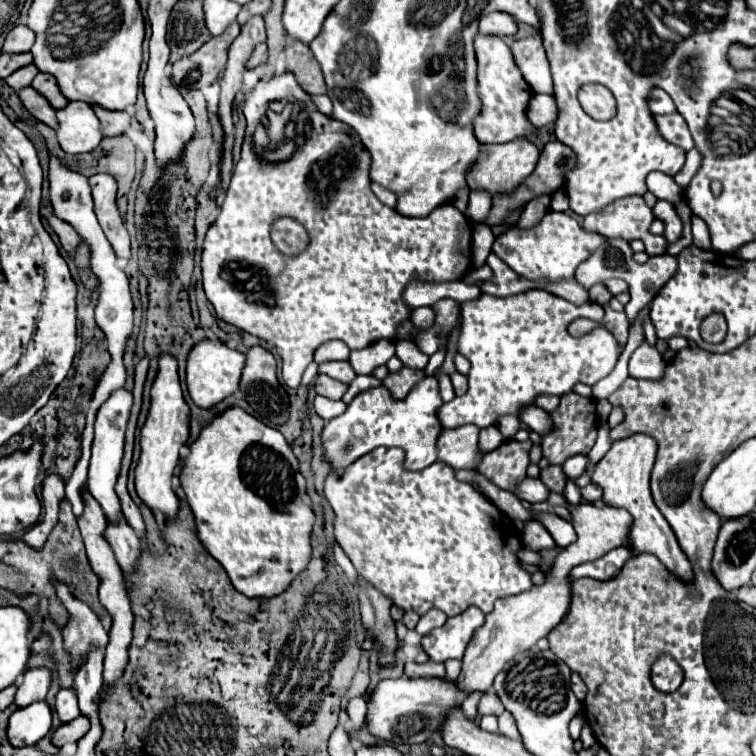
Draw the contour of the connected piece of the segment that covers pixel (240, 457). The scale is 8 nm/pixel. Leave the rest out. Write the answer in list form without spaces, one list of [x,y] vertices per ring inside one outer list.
[[[230,407],[226,411],[222,411],[218,417],[214,417],[198,435],[198,439],[190,445],[190,455],[186,459],[182,459],[180,465],[180,487],[186,495],[186,501],[192,509],[194,515],[194,523],[196,523],[196,535],[200,539],[200,543],[204,545],[204,549],[226,569],[232,585],[244,593],[246,597],[274,597],[276,593],[282,593],[286,589],[286,585],[290,585],[290,581],[308,565],[310,559],[310,531],[314,525],[314,513],[312,509],[302,501],[304,493],[306,493],[306,481],[298,471],[298,459],[294,457],[290,445],[286,443],[286,439],[282,437],[282,433],[278,429],[272,429],[264,423],[260,423],[260,419],[252,417],[250,413],[246,413],[240,407]]]

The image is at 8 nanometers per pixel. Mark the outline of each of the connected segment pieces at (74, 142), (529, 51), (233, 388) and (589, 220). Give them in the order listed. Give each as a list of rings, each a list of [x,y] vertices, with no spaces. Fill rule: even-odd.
[[[68,103],[58,113],[56,137],[60,147],[70,155],[94,151],[102,141],[102,127],[94,109],[86,103]]]
[[[532,35],[523,42],[514,42],[511,51],[522,77],[534,93],[552,95],[552,77],[542,45],[542,35]]]
[[[210,339],[198,341],[188,353],[188,363],[186,363],[186,385],[188,385],[188,393],[192,401],[198,407],[208,409],[220,403],[222,399],[226,399],[228,395],[236,393],[244,361],[246,357],[240,351],[228,349],[222,341],[210,341]]]
[[[638,195],[616,199],[604,209],[584,217],[584,229],[588,233],[600,233],[604,237],[620,237],[626,241],[640,239],[646,245],[646,253],[662,255],[666,251],[666,239],[662,235],[652,235],[650,223],[654,215],[646,201]]]

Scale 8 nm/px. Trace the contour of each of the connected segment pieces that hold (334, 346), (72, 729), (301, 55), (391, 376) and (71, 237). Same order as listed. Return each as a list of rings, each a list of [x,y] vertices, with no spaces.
[[[326,341],[314,351],[314,361],[316,363],[338,361],[338,359],[346,359],[348,353],[350,353],[350,349],[342,341]]]
[[[76,717],[74,721],[60,725],[54,733],[52,733],[52,743],[56,747],[62,747],[66,743],[76,743],[78,739],[82,739],[86,735],[86,731],[90,729],[90,721],[86,717]]]
[[[298,41],[286,45],[286,69],[284,71],[292,73],[298,85],[308,95],[326,93],[322,71],[318,69],[318,61],[314,61],[314,55],[310,53],[308,45],[298,43]]]
[[[402,367],[396,373],[388,373],[388,377],[382,381],[382,385],[390,391],[390,395],[394,399],[404,399],[420,379],[424,379],[424,371]]]
[[[54,215],[48,217],[48,223],[50,223],[52,231],[58,235],[58,241],[64,247],[64,251],[72,253],[80,245],[78,233],[74,233],[74,229],[70,229],[70,225],[66,225],[64,221],[58,221],[58,217],[54,217]]]

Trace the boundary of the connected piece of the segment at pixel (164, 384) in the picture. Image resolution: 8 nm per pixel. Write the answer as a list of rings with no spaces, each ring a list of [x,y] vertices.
[[[162,353],[158,357],[158,375],[150,389],[150,411],[146,423],[140,431],[140,459],[136,465],[136,493],[150,507],[162,511],[166,517],[174,517],[178,513],[178,497],[172,489],[174,467],[178,465],[178,451],[188,441],[188,419],[190,409],[182,397],[180,381],[178,381],[178,363],[172,355]]]

